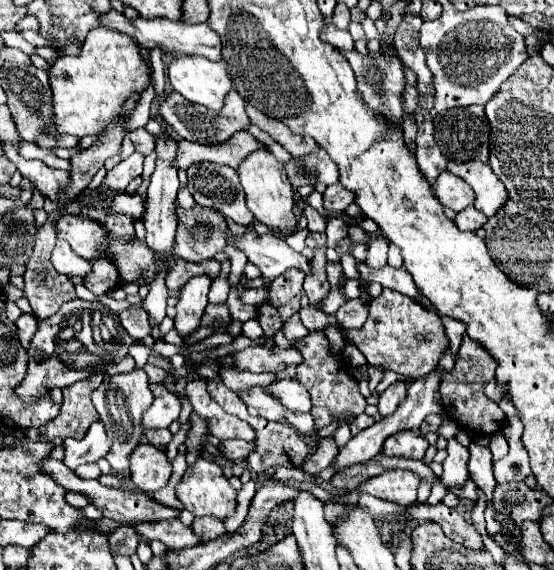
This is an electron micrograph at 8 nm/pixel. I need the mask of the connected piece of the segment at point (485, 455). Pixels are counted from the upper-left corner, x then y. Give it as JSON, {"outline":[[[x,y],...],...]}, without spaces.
{"outline":[[[471,440],[469,454],[471,454],[469,456],[469,476],[491,498],[491,492],[497,484],[493,478],[493,468],[491,468],[491,450],[487,446],[481,446],[475,440]]]}

